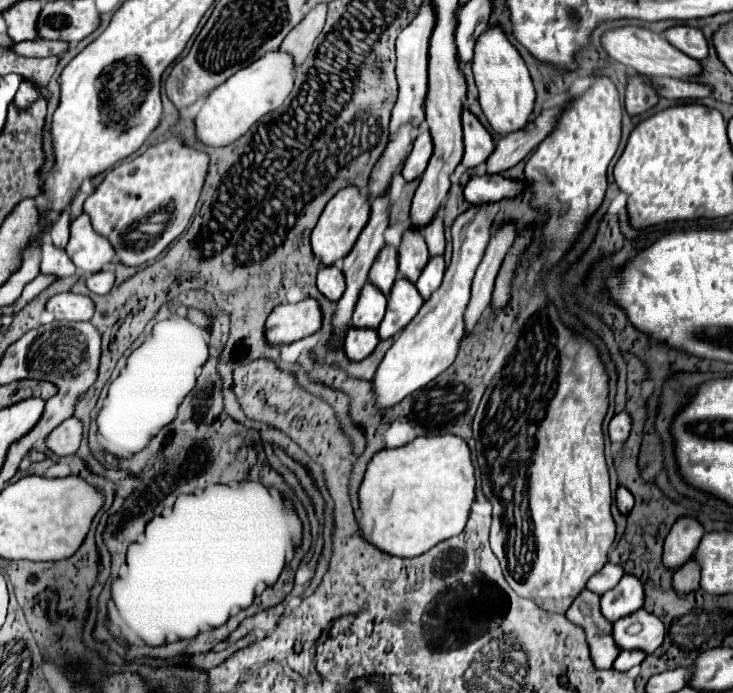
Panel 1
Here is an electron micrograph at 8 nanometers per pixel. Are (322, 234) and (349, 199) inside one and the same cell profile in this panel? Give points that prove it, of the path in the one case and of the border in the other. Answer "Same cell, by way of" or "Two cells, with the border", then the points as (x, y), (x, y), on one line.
Same cell, by way of (333, 217)

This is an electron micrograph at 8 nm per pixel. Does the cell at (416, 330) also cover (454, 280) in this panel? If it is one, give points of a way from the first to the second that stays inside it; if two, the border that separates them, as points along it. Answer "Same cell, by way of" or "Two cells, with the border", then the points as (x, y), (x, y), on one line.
Same cell, by way of (430, 322)

